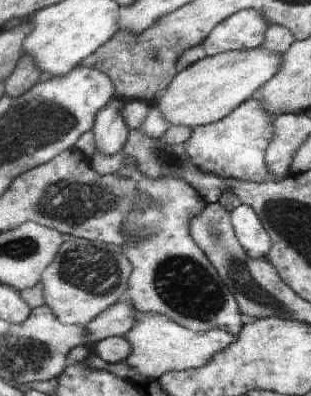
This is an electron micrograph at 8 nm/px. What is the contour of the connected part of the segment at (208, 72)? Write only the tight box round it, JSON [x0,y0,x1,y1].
[155,46,283,129]

